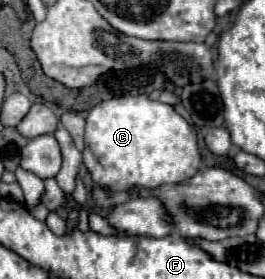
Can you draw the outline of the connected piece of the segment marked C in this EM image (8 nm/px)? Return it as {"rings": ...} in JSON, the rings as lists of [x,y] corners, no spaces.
{"rings":[[[122,95],[98,103],[86,117],[86,149],[82,157],[94,183],[110,191],[182,183],[200,169],[196,133],[188,121],[170,105],[152,101],[146,95]]]}

